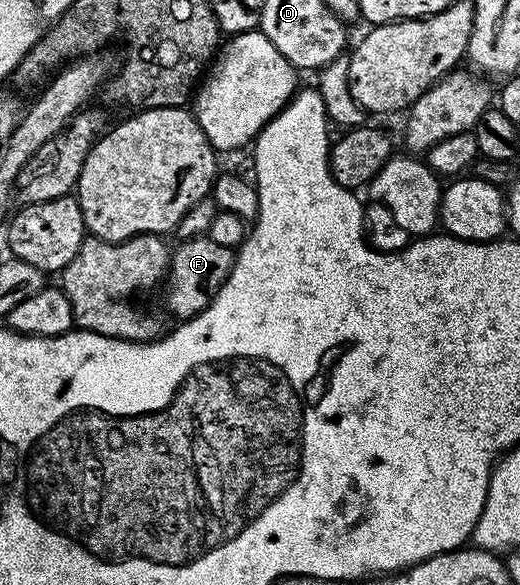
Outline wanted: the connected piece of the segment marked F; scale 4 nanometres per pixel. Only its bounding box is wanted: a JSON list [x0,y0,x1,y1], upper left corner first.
[163,235,235,322]

